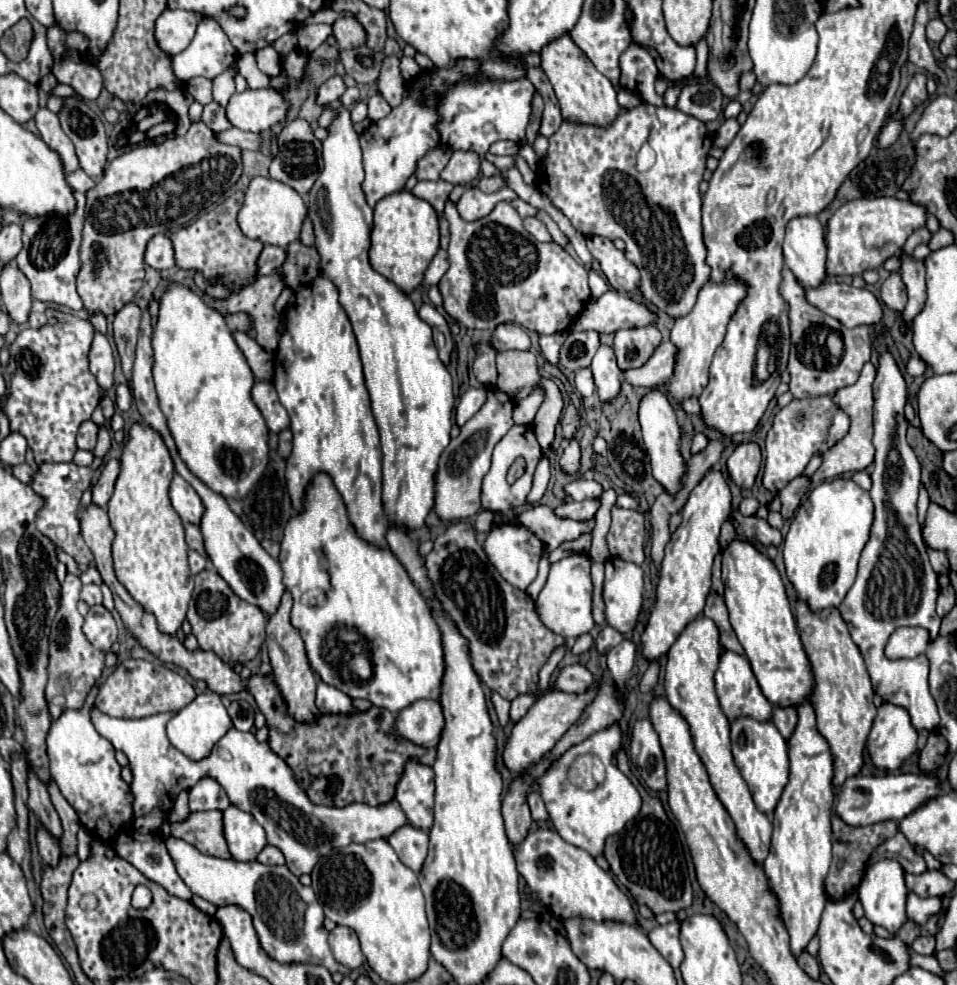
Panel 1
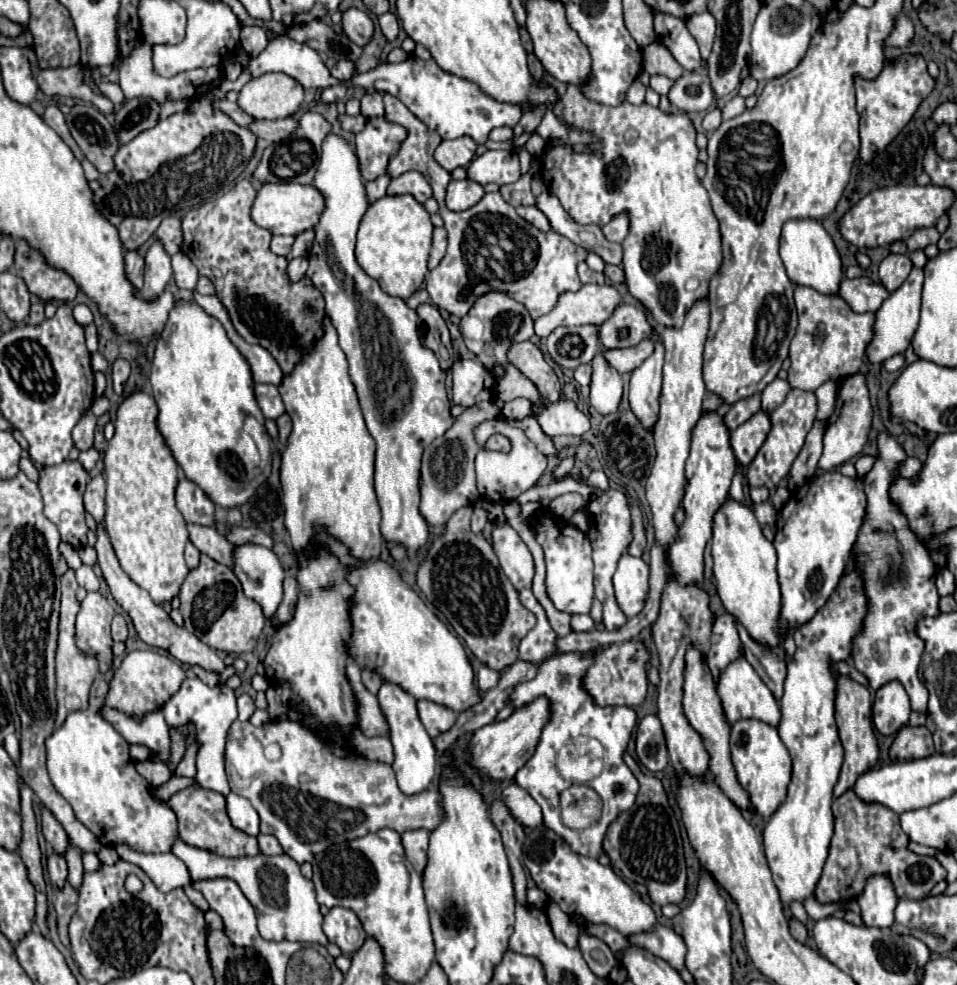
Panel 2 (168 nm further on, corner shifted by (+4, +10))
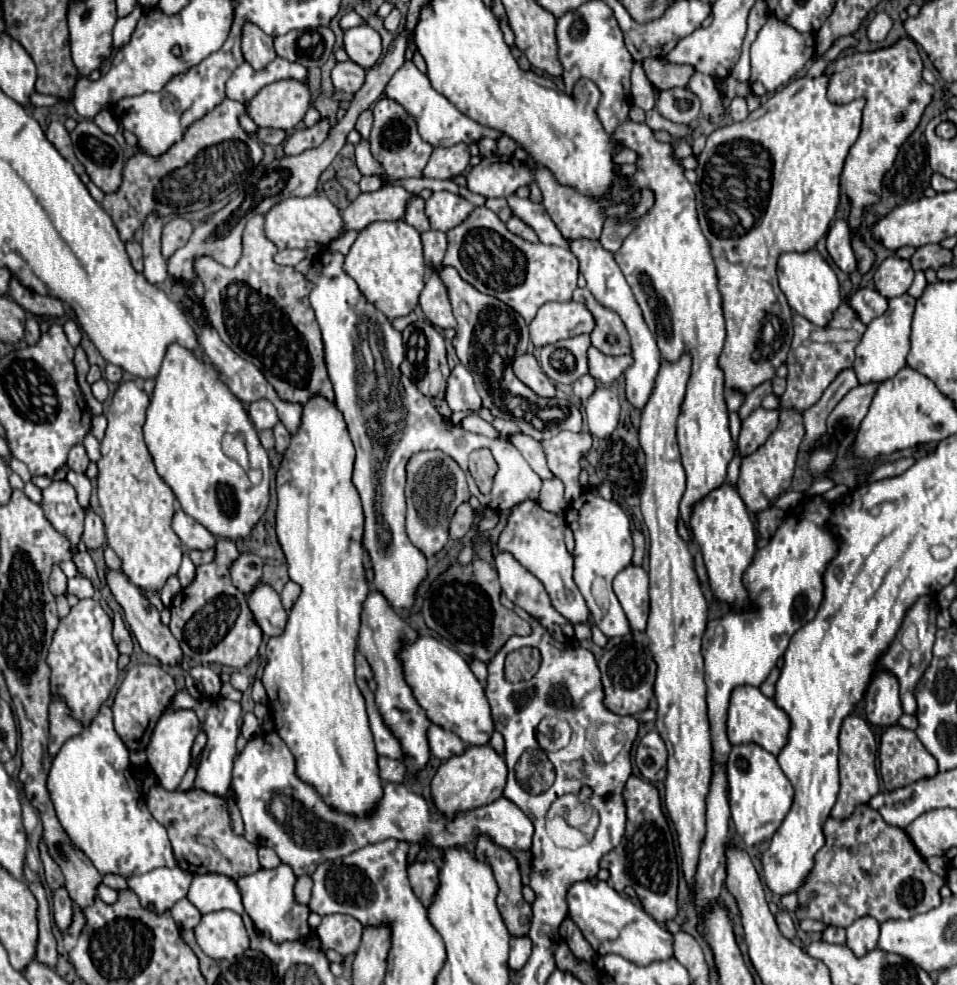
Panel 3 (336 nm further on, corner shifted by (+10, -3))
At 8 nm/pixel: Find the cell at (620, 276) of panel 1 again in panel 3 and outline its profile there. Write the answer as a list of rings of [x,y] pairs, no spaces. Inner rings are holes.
[[[512,194],[508,198],[508,206],[510,206],[510,210],[512,210],[512,214],[516,218],[520,218],[522,222],[526,222],[538,234],[538,238],[540,238],[542,244],[556,244],[556,246],[568,248],[566,246],[568,240],[554,226],[554,222],[550,220],[550,216],[546,214],[546,210],[544,210],[542,204],[536,204],[532,200],[522,200],[516,194]]]

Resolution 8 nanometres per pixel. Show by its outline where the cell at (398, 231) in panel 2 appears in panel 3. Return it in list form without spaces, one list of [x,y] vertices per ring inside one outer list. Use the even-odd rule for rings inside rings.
[[[404,220],[370,224],[366,230],[358,232],[356,242],[346,254],[344,272],[356,280],[364,298],[384,312],[388,320],[410,314],[418,306],[426,272],[420,232]]]

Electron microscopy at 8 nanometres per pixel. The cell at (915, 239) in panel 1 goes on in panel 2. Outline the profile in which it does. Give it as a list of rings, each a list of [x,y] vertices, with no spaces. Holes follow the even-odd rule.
[[[926,227],[926,229],[914,231],[904,243],[908,251],[912,251],[912,249],[924,249],[930,243],[938,243],[938,239],[940,239],[940,233],[936,231],[936,227]]]

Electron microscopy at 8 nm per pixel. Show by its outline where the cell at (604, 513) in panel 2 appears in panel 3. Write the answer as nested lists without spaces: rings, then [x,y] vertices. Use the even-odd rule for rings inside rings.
[[[584,488],[582,494],[572,500],[564,512],[568,528],[574,532],[574,582],[582,592],[594,624],[608,636],[620,638],[630,632],[628,618],[612,590],[614,576],[632,562],[632,536],[630,520],[616,502],[608,502],[598,494],[598,488]]]

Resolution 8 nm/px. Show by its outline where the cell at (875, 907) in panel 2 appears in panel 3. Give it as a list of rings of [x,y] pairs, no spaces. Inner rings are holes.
[[[864,916],[846,928],[846,946],[854,952],[856,958],[862,958],[866,952],[876,948],[878,930],[880,924],[874,918]]]

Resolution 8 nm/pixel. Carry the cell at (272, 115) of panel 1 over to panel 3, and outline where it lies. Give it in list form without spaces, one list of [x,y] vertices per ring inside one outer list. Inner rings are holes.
[[[278,80],[264,86],[248,106],[248,116],[260,128],[292,130],[310,106],[310,88],[300,80]]]

